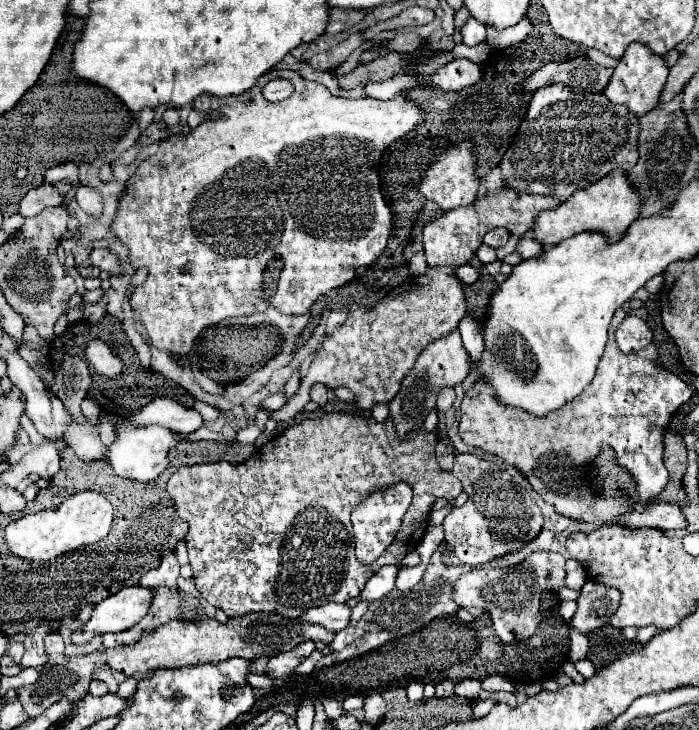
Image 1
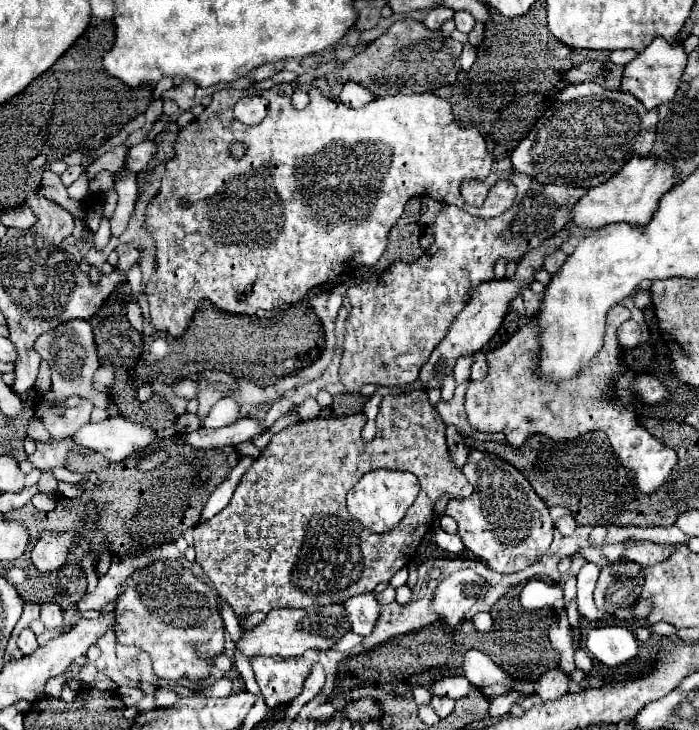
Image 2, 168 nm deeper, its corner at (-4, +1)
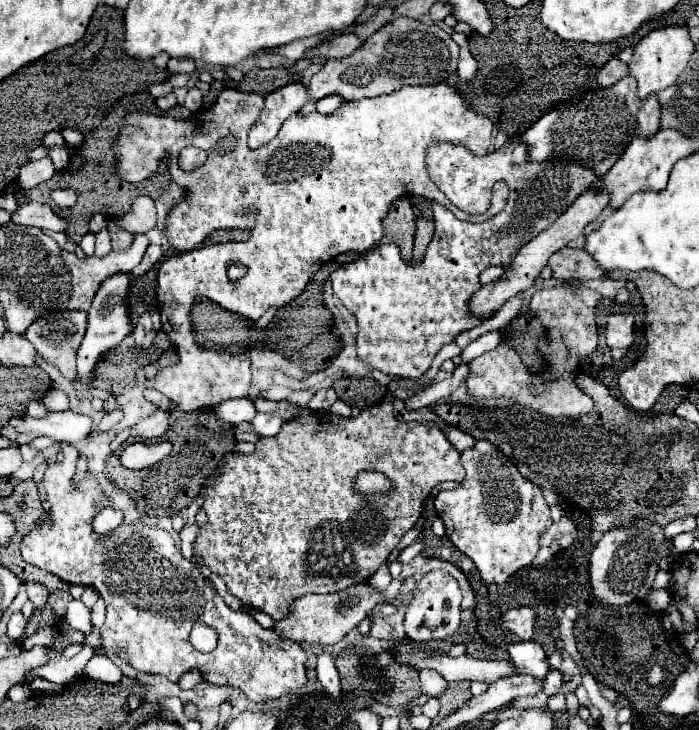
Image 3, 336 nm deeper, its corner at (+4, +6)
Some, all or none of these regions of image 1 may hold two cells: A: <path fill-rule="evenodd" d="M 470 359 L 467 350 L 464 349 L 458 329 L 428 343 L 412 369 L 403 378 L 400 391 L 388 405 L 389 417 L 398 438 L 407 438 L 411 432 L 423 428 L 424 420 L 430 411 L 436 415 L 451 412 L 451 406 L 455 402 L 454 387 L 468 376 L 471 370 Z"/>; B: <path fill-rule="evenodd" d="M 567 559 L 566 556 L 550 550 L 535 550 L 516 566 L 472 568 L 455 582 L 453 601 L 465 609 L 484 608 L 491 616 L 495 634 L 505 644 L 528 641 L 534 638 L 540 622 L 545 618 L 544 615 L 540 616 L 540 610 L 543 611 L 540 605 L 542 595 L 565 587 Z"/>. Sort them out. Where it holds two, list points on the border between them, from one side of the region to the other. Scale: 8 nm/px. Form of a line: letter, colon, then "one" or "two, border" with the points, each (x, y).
A: two, border (453, 387), (444, 388), (437, 395), (433, 410)
B: one

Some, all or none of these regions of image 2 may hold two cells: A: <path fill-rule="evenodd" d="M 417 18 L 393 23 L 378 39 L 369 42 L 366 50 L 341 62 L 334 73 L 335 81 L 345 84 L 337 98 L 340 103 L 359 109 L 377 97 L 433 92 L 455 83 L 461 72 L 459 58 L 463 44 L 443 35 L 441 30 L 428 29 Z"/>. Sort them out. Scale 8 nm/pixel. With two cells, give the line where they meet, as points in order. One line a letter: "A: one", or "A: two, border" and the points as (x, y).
A: two, border (345, 84), (349, 81), (358, 82), (374, 98)

